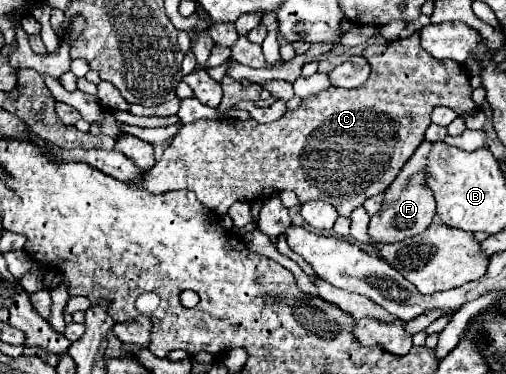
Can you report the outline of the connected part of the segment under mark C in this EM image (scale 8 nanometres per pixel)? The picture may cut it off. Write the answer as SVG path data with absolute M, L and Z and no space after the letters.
M419 34L409 38L369 44L361 56L371 66L371 74L365 84L353 90L327 88L315 96L301 100L297 110L285 112L279 120L271 124L259 124L255 120L195 120L183 124L173 142L165 148L163 158L145 174L141 184L129 184L133 188L143 188L153 194L187 188L197 194L197 198L219 216L227 214L233 202L255 202L265 200L277 192L291 190L299 196L301 204L309 200L325 200L337 208L341 216L349 216L367 198L377 196L389 188L393 178L397 178L403 164L411 158L417 146L423 142L425 130L431 124L431 112L437 106L447 106L457 114L479 110L471 100L469 76L453 60L435 60L419 44Z

